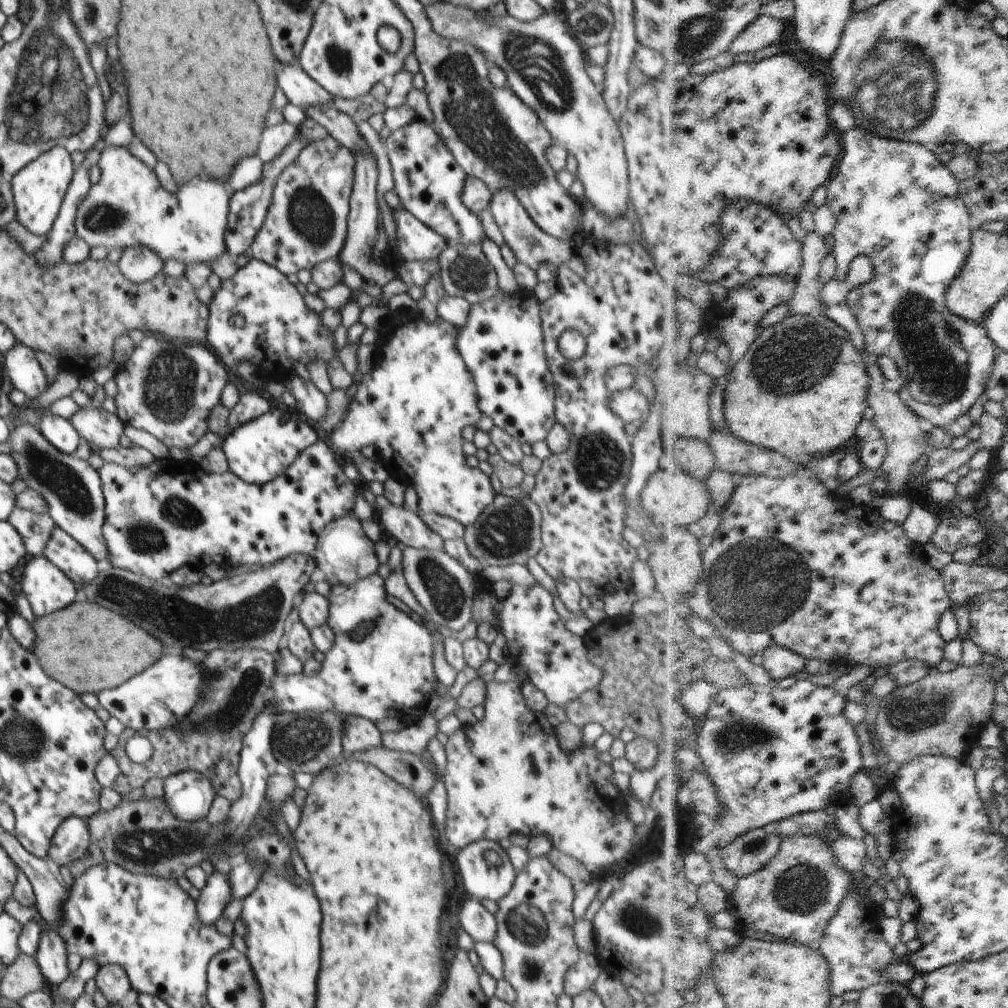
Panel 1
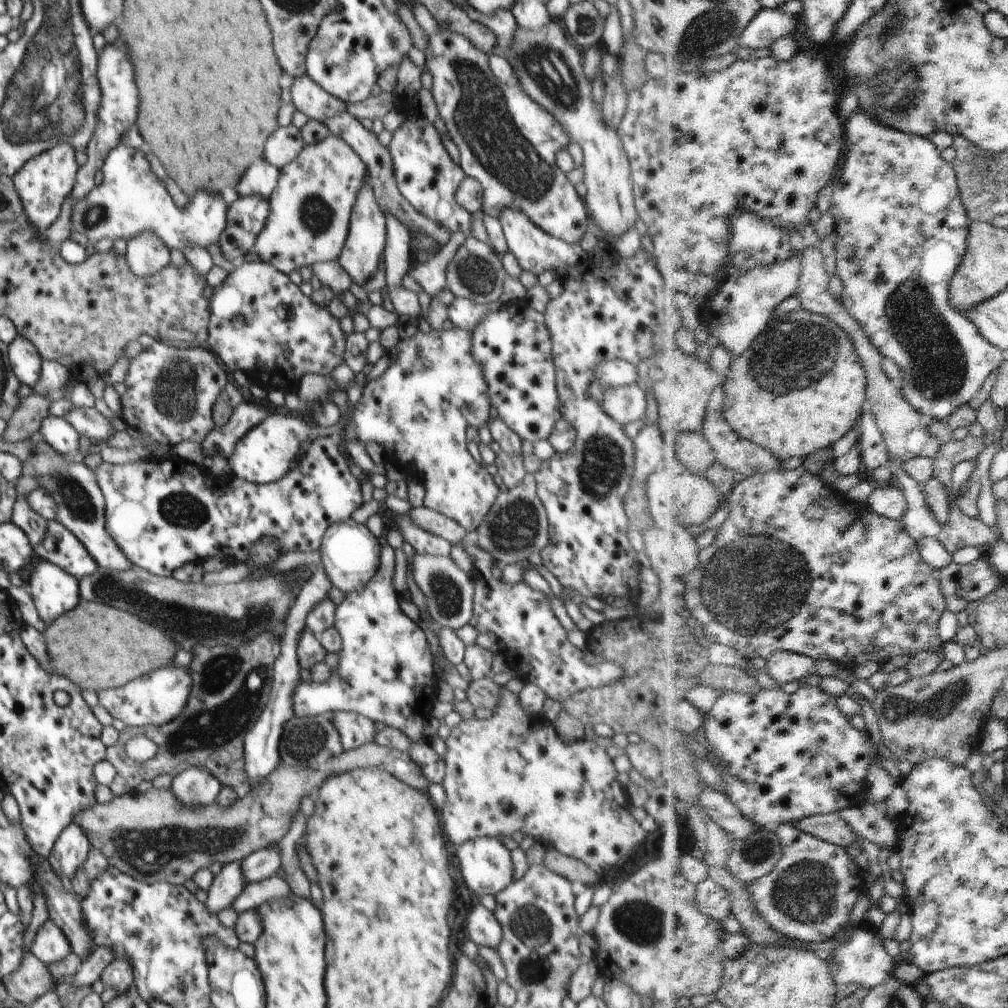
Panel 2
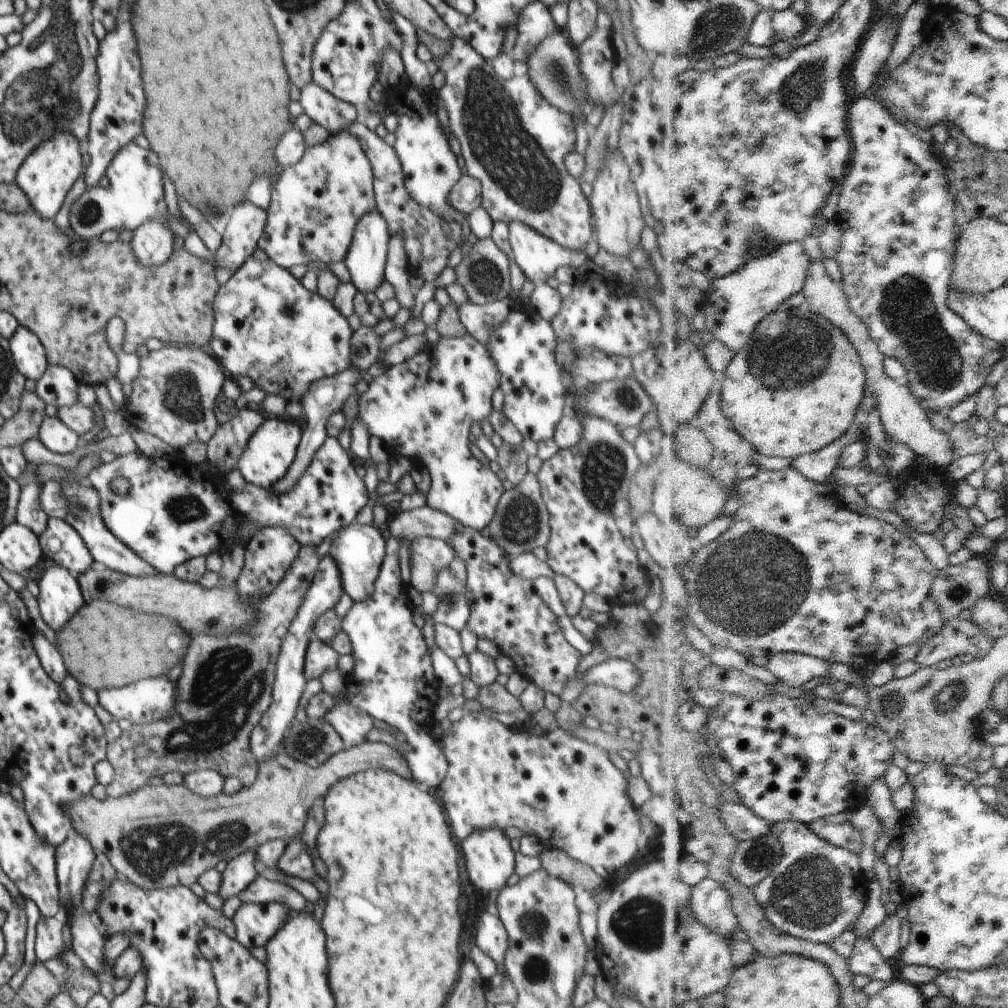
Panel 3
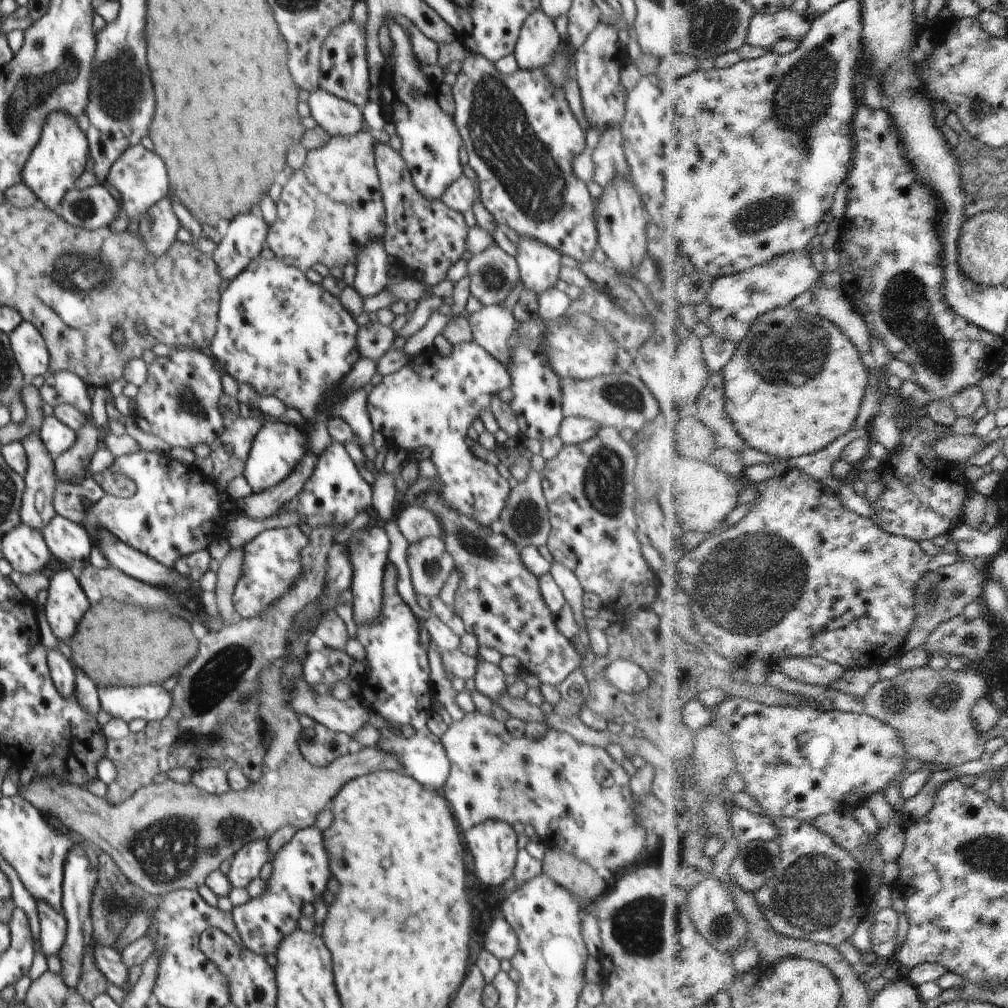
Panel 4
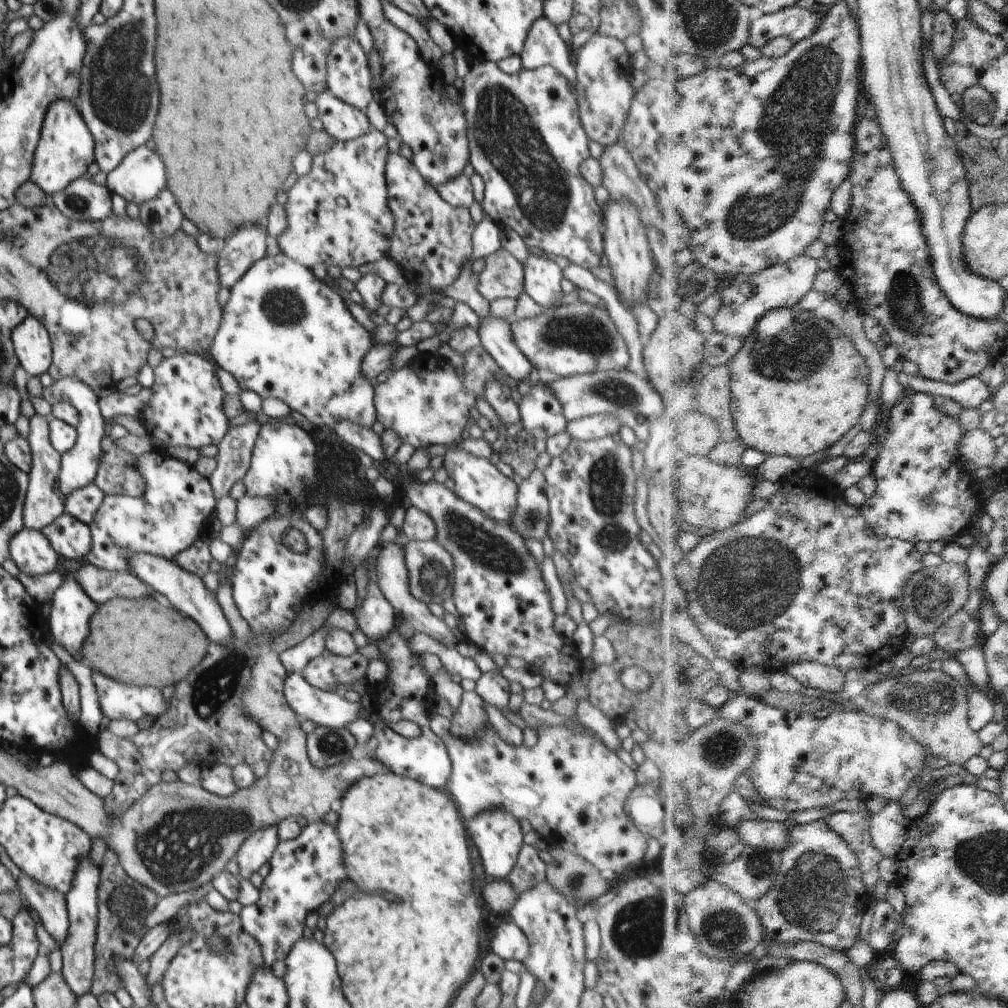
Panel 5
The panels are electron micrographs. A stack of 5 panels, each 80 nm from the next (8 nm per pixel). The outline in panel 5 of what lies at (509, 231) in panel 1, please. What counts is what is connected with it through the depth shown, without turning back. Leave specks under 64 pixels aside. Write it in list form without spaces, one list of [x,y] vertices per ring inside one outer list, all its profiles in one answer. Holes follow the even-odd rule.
[[[529,252],[528,262],[523,264],[524,290],[537,302],[541,310],[554,307],[564,296],[560,282],[563,272],[556,263]]]

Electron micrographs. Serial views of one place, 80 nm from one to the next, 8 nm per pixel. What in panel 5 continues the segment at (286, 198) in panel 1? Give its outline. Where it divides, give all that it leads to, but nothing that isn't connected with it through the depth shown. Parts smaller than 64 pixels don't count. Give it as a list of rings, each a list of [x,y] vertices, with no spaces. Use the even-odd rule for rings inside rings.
[[[376,129],[366,133],[364,136],[358,137],[351,141],[336,141],[327,151],[313,156],[312,168],[307,175],[300,177],[296,184],[292,186],[292,190],[288,192],[288,200],[284,204],[287,212],[289,227],[277,238],[281,252],[289,259],[297,260],[300,264],[308,268],[314,268],[316,264],[328,264],[328,266],[338,266],[338,268],[358,268],[367,262],[379,261],[386,256],[389,251],[389,243],[392,240],[395,229],[395,218],[388,206],[388,189],[385,177],[385,166],[389,155],[389,146],[387,136]]]

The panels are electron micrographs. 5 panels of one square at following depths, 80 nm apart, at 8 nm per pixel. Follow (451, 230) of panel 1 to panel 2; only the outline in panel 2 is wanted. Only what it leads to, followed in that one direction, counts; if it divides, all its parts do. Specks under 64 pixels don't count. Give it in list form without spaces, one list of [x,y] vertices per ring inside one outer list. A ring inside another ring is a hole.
[[[410,117],[393,132],[389,148],[393,158],[395,179],[398,190],[403,197],[420,214],[440,223],[451,234],[465,232],[470,236],[471,215],[461,207],[455,199],[458,185],[464,180],[465,174],[460,165],[448,155],[448,151],[440,139],[440,133],[426,117]]]

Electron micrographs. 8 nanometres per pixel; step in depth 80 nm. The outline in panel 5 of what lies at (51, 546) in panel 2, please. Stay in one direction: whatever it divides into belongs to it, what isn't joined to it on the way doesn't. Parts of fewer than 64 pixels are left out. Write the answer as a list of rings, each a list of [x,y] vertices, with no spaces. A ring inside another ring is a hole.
[[[62,513],[41,532],[51,542],[54,550],[68,560],[78,560],[90,552],[90,527],[71,514]]]

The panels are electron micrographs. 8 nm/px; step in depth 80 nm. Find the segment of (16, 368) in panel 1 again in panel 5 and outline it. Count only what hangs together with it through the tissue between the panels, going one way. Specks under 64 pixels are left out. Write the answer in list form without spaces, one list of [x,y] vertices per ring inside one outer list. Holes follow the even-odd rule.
[[[28,315],[9,335],[20,366],[30,376],[47,372],[53,359],[53,348],[43,322]]]

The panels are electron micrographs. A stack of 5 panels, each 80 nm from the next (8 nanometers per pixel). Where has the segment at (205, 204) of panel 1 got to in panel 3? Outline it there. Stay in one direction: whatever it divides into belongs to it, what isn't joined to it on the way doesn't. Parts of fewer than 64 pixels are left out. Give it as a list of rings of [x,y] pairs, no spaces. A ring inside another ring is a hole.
[[[132,142],[121,148],[105,172],[110,186],[93,186],[75,200],[71,208],[69,218],[70,228],[78,237],[88,240],[92,237],[100,237],[106,230],[136,230],[137,226],[146,222],[149,218],[160,217],[169,222],[173,237],[178,235],[184,240],[188,234],[186,223],[178,222],[169,213],[165,201],[165,188],[162,182],[162,168],[154,152],[136,145]]]

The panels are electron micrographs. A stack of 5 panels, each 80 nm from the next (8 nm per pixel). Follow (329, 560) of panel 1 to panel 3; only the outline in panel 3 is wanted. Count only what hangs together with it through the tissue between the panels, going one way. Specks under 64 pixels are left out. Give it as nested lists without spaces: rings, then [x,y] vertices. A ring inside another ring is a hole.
[[[357,520],[347,527],[337,531],[329,555],[336,561],[341,572],[343,589],[354,603],[368,600],[374,592],[384,557],[386,556],[386,541],[382,537],[382,530],[371,525],[361,525]]]

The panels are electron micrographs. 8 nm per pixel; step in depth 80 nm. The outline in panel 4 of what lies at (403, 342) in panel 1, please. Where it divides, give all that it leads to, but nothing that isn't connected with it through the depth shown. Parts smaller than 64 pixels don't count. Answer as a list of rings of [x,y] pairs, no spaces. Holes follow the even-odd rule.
[[[475,341],[471,343],[460,343],[457,345],[453,345],[454,352],[448,356],[448,358],[440,358],[438,353],[432,353],[428,356],[422,356],[422,353],[418,355],[414,355],[410,358],[410,364],[406,364],[400,370],[395,373],[391,373],[385,375],[382,382],[376,385],[373,391],[368,394],[367,398],[367,409],[371,418],[371,423],[373,424],[374,430],[379,430],[393,447],[401,448],[406,450],[418,450],[418,448],[430,448],[432,450],[432,456],[430,459],[436,466],[438,481],[441,480],[442,484],[444,484],[444,488],[441,491],[441,497],[445,498],[445,501],[457,511],[460,511],[462,514],[477,520],[482,526],[492,526],[496,520],[499,520],[499,516],[501,510],[504,510],[504,507],[507,505],[508,497],[511,493],[510,484],[508,483],[508,479],[504,479],[500,473],[498,473],[498,469],[494,465],[487,463],[481,458],[476,457],[468,444],[466,444],[466,435],[468,432],[468,428],[472,426],[472,422],[474,422],[474,418],[478,418],[480,414],[480,410],[484,410],[485,408],[489,408],[489,404],[494,393],[498,393],[500,390],[504,388],[511,388],[512,379],[507,371],[507,368],[500,364],[487,350],[484,350],[482,346],[480,346]]]

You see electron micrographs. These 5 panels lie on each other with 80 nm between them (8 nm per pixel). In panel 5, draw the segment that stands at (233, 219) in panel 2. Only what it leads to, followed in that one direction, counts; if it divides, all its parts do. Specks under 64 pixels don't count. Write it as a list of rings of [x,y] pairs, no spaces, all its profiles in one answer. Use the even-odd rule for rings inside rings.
[[[244,226],[225,239],[225,247],[217,254],[217,271],[221,286],[229,290],[260,259],[266,257],[267,231]]]

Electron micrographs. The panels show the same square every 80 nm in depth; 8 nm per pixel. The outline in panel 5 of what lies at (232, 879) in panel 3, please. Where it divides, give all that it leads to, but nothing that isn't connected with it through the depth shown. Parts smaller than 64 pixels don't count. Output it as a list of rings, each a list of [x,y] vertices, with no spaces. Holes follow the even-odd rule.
[[[270,825],[253,832],[238,849],[237,862],[241,879],[250,879],[258,869],[272,858],[279,843],[277,826]]]

